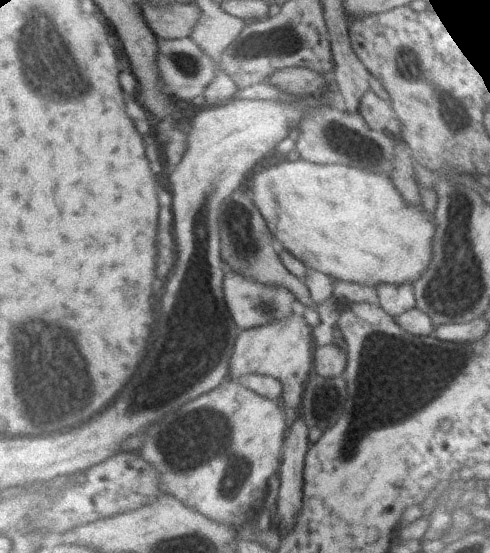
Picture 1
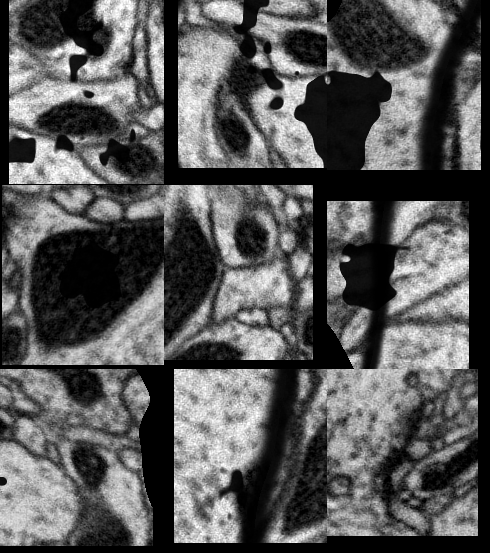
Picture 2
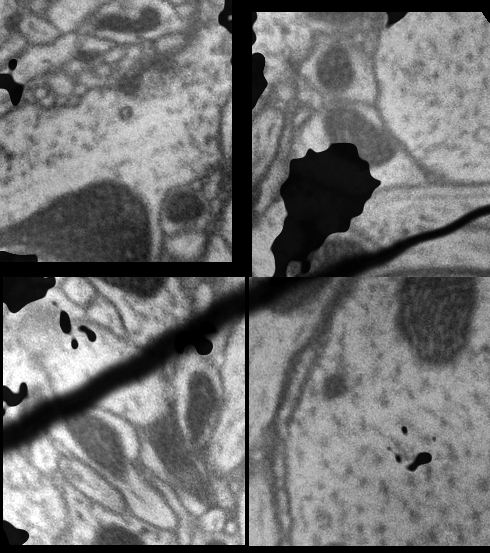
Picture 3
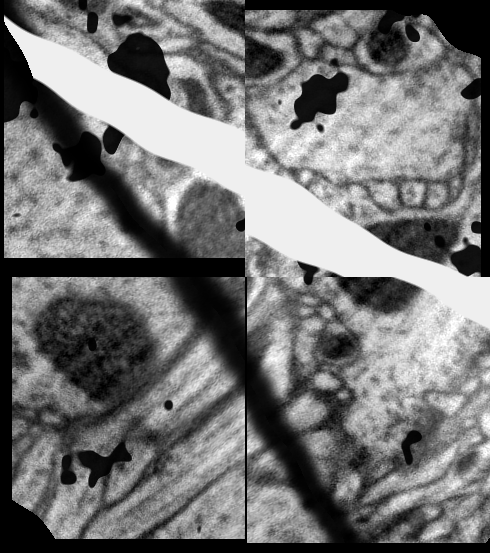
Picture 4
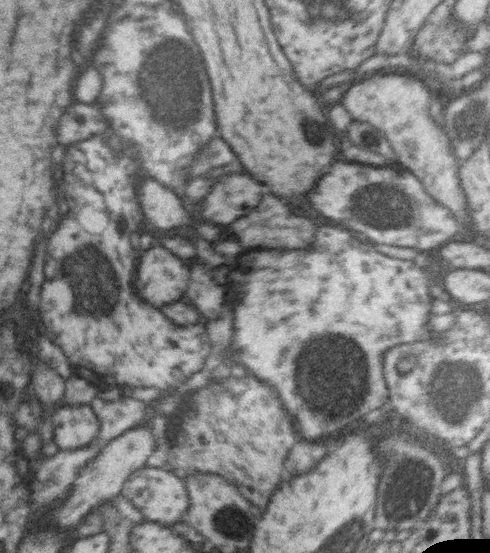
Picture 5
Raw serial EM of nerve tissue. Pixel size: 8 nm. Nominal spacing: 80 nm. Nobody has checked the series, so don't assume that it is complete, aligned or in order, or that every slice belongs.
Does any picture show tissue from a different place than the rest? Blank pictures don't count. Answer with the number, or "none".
5

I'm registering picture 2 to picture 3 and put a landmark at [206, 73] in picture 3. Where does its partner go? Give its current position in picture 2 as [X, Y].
[353, 449]

